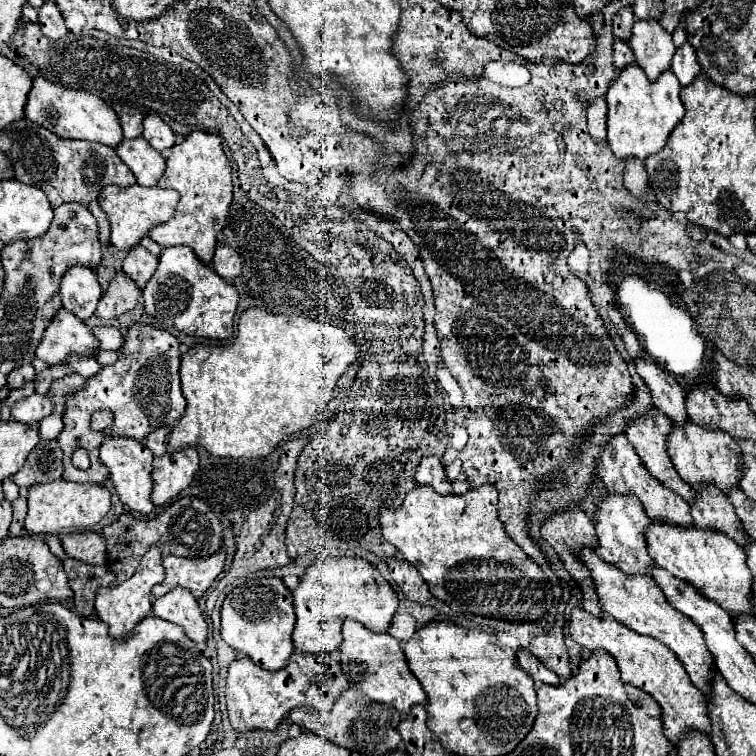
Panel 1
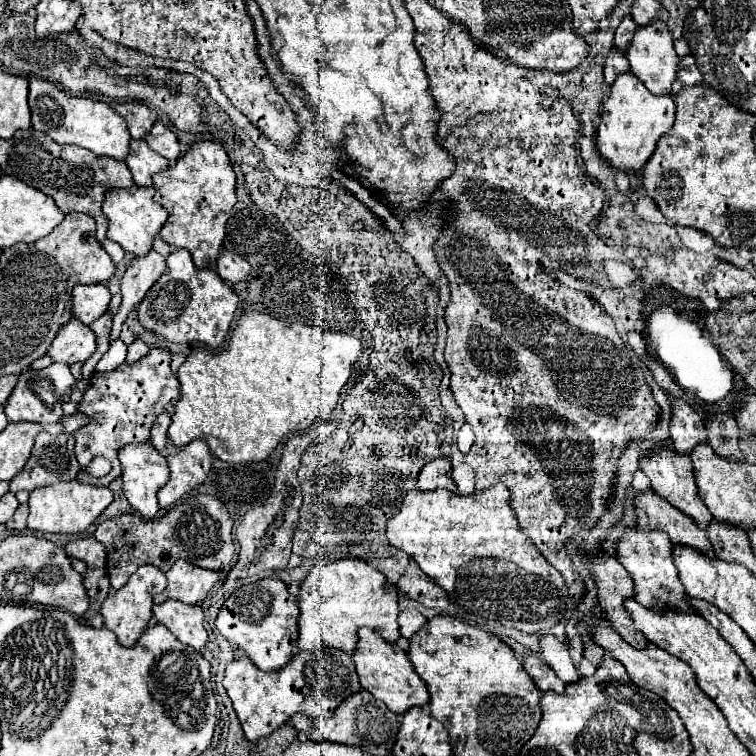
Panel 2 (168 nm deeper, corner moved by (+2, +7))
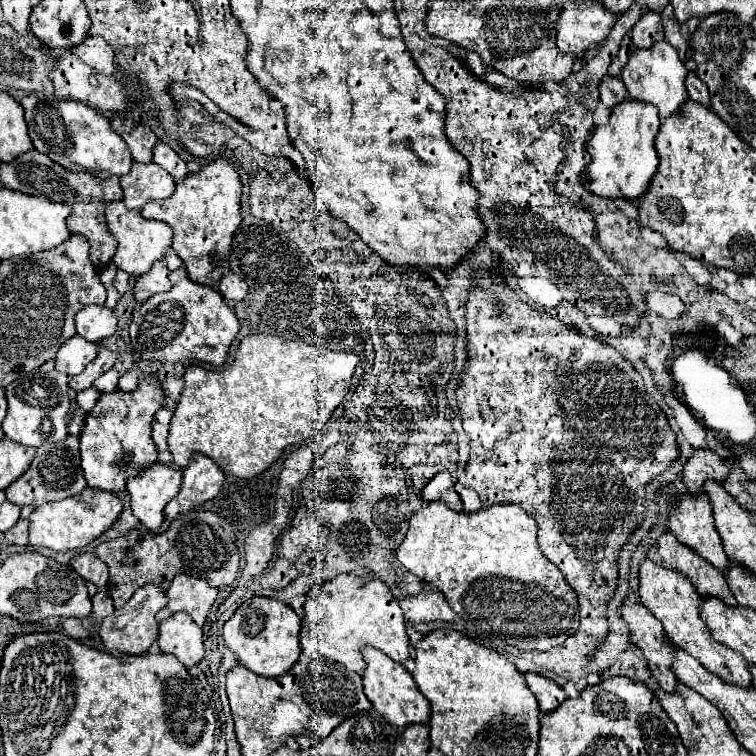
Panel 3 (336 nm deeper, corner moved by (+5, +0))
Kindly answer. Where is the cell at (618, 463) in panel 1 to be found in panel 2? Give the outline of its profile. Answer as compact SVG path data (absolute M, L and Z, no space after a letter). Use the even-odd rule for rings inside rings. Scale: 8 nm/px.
M654 491L638 493L634 503L640 531L660 529L668 533L674 545L692 547L714 559L714 549L710 545L708 535L702 529L698 529L698 525L690 521L690 517L678 513L678 509L674 509L668 501L662 501L662 497L656 497Z

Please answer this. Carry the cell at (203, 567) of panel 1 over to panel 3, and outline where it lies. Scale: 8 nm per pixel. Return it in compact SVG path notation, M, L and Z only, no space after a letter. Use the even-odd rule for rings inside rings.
M179 574L179 576L175 576L175 580L171 582L171 586L167 590L167 598L169 598L169 604L157 614L159 622L169 618L171 614L183 610L199 626L203 626L205 616L217 598L217 590L211 588L209 582L203 578Z

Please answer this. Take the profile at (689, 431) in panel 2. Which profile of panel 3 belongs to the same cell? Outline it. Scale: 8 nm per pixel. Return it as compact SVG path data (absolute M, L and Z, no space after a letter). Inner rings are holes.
M693 448L693 456L683 466L683 482L689 492L701 492L707 478L723 482L727 476L725 462L709 448Z

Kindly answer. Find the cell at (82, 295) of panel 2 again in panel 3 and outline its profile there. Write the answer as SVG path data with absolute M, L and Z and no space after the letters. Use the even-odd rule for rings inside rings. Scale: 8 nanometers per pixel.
M89 304L87 308L81 308L77 312L75 324L77 324L79 336L83 336L89 342L97 342L97 340L103 340L115 332L117 316L105 304L103 306Z

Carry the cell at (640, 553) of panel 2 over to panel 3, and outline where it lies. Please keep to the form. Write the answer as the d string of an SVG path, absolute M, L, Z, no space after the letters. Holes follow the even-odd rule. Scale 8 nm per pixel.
M645 558L639 564L639 600L663 624L665 634L671 642L687 650L705 668L709 668L723 680L731 680L731 684L751 686L751 676L747 672L747 662L743 660L743 656L739 656L739 652L731 652L731 648L723 648L723 644L719 644L711 636L709 628L699 618L697 606L701 602L701 596L695 592L695 586L687 580L687 576L683 576L681 572L673 572L673 568L663 568L663 564L655 564L653 560Z

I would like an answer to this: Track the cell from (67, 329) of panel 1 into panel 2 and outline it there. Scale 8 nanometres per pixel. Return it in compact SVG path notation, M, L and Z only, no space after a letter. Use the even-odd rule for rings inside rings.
M70 319L50 345L50 357L60 363L84 363L96 351L96 337L88 325L78 319Z

